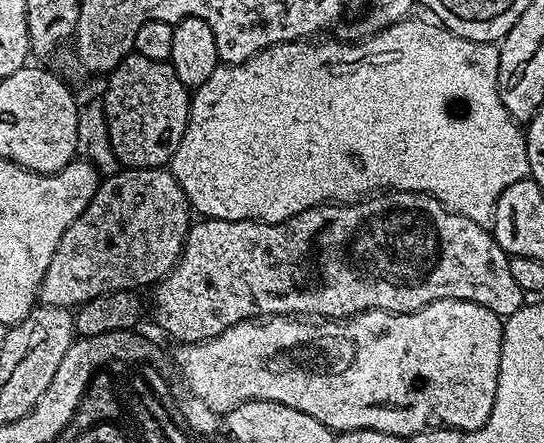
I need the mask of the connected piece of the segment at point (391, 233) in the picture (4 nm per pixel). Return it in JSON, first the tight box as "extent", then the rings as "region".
{"extent":[153,191,523,343],"region":[[[385,191],[380,195],[370,196],[368,199],[358,199],[352,203],[326,203],[324,205],[315,205],[312,209],[303,211],[299,215],[295,215],[286,221],[280,221],[277,225],[269,225],[266,221],[228,221],[227,219],[219,219],[218,217],[210,217],[208,219],[197,219],[190,224],[189,234],[185,236],[185,246],[181,249],[181,257],[177,261],[177,266],[164,277],[162,281],[157,282],[153,293],[153,317],[157,320],[157,325],[165,333],[170,333],[177,343],[196,343],[198,341],[209,341],[213,337],[218,337],[223,331],[227,331],[231,327],[235,327],[244,321],[252,321],[254,319],[268,319],[271,317],[284,317],[286,315],[308,315],[313,319],[344,319],[354,317],[357,313],[365,313],[368,309],[382,309],[388,313],[414,313],[416,309],[421,309],[424,305],[430,305],[436,301],[470,301],[479,307],[487,307],[491,311],[495,311],[498,317],[504,319],[511,316],[515,311],[519,311],[523,304],[523,294],[519,283],[515,283],[515,279],[511,275],[511,267],[509,266],[509,254],[504,253],[499,247],[499,243],[492,235],[492,232],[486,226],[475,223],[471,219],[467,219],[458,213],[452,213],[450,209],[440,205],[437,200],[429,196],[427,193],[402,193],[400,191]]]}

